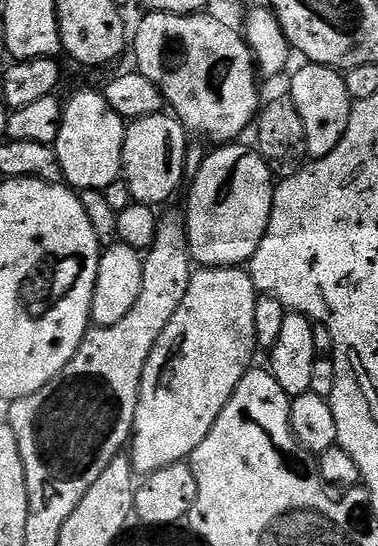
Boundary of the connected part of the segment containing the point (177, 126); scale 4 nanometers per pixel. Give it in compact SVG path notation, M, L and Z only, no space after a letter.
M170 113L154 114L144 118L134 119L127 126L127 135L123 141L123 173L122 177L127 184L127 190L132 199L143 203L144 206L162 207L162 202L167 202L179 190L179 185L185 182L183 176L183 165L187 159L189 149L188 131L184 130L183 123Z

